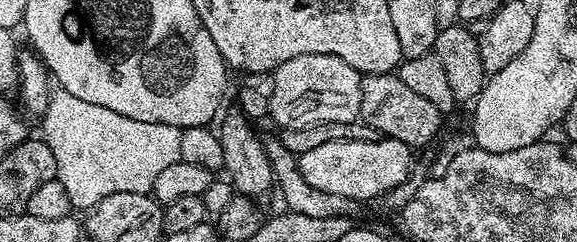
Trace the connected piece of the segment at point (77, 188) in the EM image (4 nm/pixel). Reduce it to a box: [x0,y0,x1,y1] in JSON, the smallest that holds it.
[41,88,183,212]

